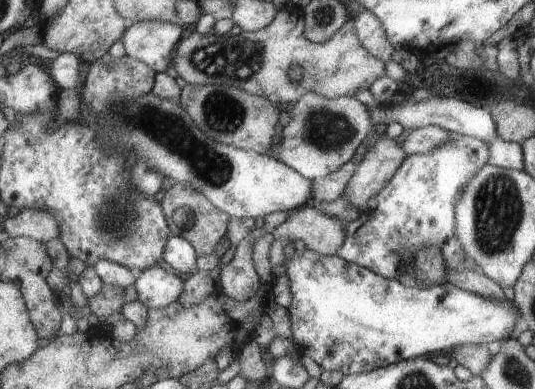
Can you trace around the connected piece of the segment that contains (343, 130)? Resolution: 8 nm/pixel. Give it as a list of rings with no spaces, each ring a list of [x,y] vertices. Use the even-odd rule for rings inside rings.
[[[315,91],[303,93],[299,103],[286,107],[282,139],[269,149],[269,157],[279,159],[313,182],[327,177],[346,165],[373,129],[371,113],[355,97],[327,98]]]

